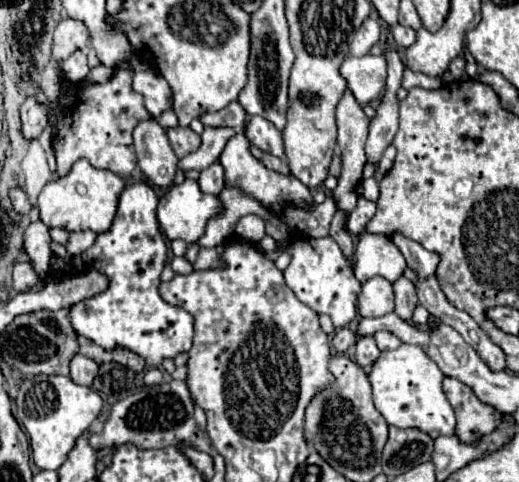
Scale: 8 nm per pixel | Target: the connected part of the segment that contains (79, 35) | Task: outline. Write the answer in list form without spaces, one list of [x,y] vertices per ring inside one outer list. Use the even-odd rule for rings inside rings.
[[[65,18],[55,28],[53,38],[53,56],[57,60],[67,60],[75,50],[85,50],[89,44],[89,32],[83,22]]]

